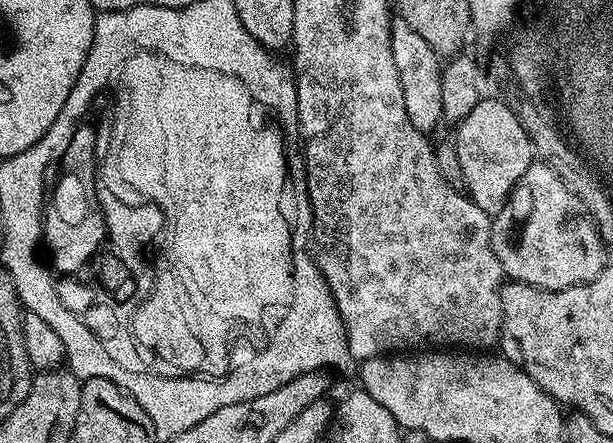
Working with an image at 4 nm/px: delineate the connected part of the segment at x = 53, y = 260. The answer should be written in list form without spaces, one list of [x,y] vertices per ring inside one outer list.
[[[87,123],[79,124],[77,131],[72,135],[72,143],[68,143],[68,151],[64,151],[60,162],[62,174],[58,182],[53,182],[52,192],[48,197],[48,204],[44,209],[42,218],[42,236],[44,238],[44,249],[50,252],[49,264],[55,274],[78,273],[98,253],[102,240],[107,240],[107,229],[105,217],[102,214],[102,205],[99,201],[100,190],[98,181],[94,178],[94,172],[98,169],[98,133]]]

